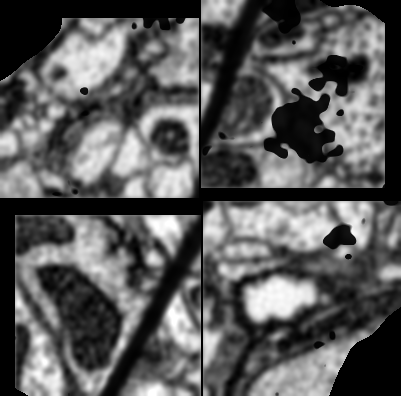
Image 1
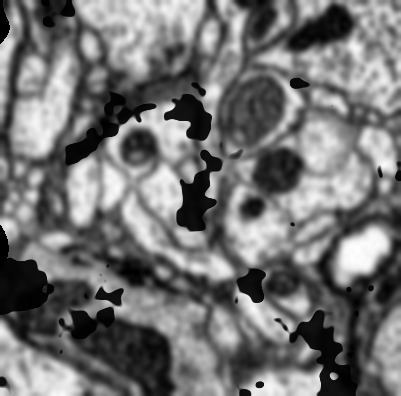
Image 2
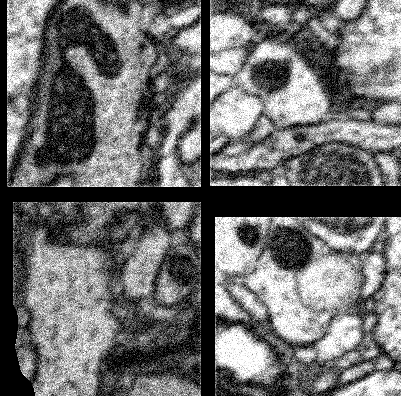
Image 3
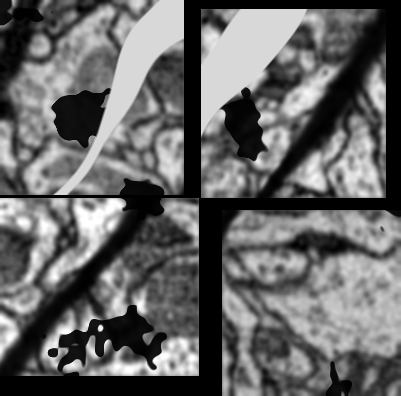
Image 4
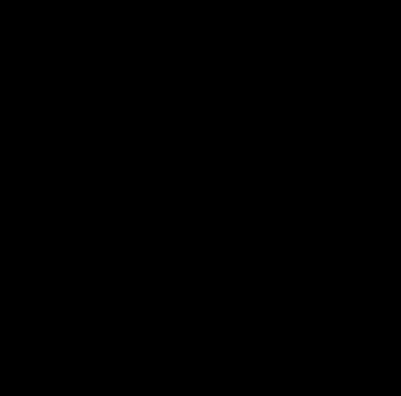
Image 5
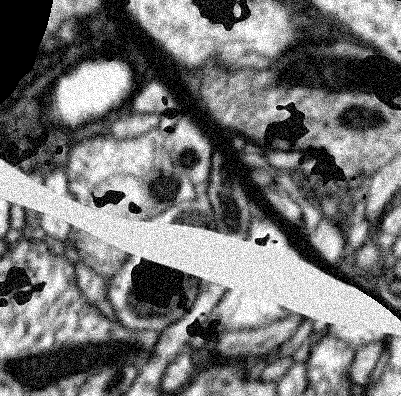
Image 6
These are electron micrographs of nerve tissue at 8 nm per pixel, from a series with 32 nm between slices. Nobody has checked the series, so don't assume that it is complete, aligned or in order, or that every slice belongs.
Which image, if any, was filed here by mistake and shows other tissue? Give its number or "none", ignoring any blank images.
4

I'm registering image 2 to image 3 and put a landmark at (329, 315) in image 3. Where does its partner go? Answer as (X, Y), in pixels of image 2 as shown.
(354, 152)

